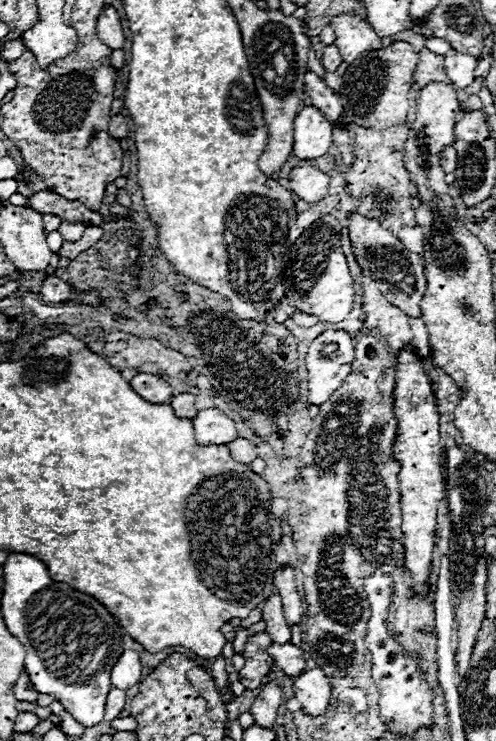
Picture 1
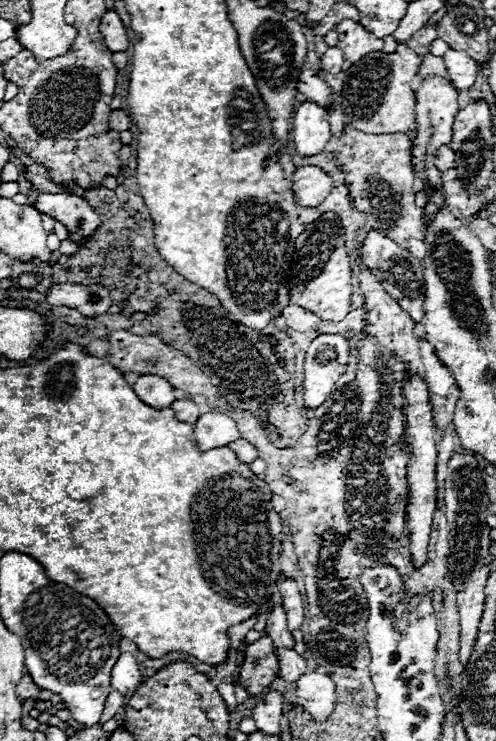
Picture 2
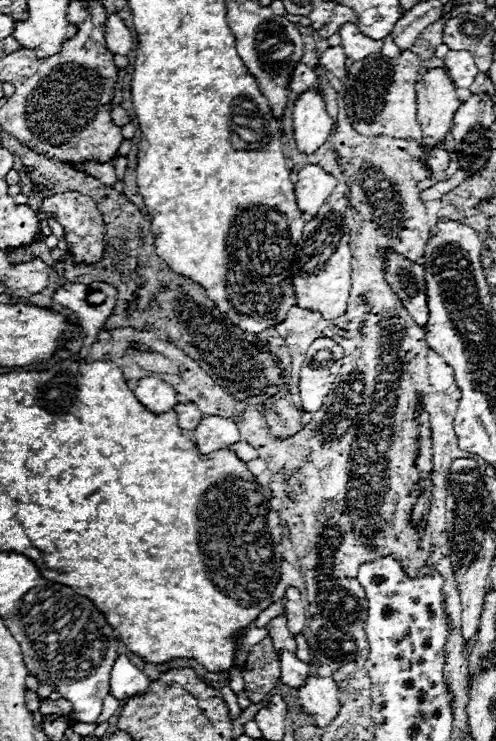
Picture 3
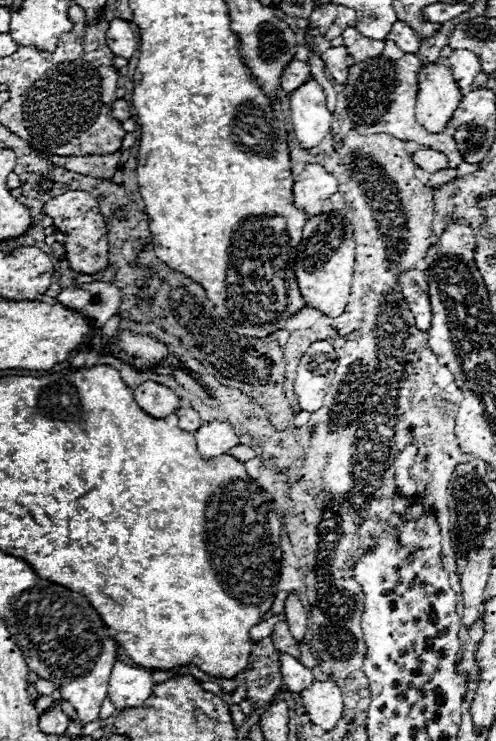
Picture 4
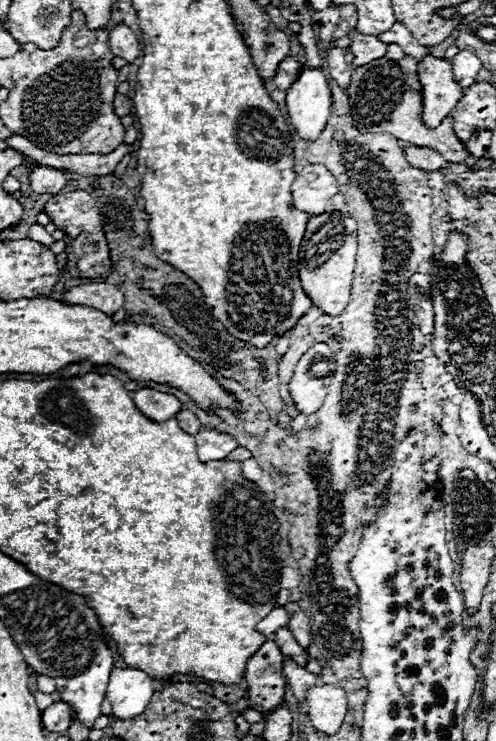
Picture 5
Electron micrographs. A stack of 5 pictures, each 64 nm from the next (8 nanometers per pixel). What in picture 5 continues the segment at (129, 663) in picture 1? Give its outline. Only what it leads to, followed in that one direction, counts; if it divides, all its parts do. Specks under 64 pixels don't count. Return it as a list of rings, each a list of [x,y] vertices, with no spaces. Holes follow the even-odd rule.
[[[114,668],[106,688],[116,718],[132,718],[144,712],[154,694],[152,678],[136,668]]]

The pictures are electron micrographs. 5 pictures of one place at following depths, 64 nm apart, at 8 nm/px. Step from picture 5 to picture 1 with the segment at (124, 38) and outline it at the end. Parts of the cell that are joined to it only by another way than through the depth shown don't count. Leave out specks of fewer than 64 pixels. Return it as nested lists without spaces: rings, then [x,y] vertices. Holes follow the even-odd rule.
[[[104,4],[98,20],[96,20],[96,34],[100,36],[100,40],[104,44],[108,44],[108,48],[112,50],[120,50],[124,46],[124,32],[122,32],[122,24],[120,18],[114,10],[114,6]]]

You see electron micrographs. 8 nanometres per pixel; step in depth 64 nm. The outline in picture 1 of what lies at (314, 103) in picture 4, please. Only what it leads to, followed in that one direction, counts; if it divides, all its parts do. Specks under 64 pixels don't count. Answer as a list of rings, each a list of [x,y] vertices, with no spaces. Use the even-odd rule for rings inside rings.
[[[304,106],[294,118],[294,156],[314,160],[328,152],[332,144],[332,124],[314,106]]]

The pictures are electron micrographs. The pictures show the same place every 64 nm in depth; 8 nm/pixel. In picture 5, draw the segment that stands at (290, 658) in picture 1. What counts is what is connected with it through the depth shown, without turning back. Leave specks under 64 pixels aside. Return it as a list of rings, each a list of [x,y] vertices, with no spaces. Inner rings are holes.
[[[286,658],[286,662],[284,662],[284,678],[298,702],[304,702],[306,690],[316,684],[316,676],[290,658]]]

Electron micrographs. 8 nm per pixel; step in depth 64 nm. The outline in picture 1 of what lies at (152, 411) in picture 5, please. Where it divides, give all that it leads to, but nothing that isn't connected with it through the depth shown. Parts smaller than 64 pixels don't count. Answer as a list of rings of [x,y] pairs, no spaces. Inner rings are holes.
[[[138,372],[132,380],[130,386],[144,396],[144,400],[152,402],[152,404],[160,404],[160,402],[168,402],[172,398],[172,388],[168,382],[164,382],[160,376],[154,374],[144,374]]]

